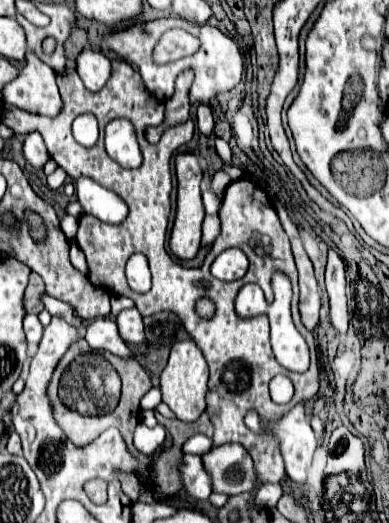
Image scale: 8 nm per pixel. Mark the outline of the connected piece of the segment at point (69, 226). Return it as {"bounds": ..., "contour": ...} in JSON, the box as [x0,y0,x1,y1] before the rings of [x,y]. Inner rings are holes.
{"bounds":[62,215,78,241],"contour":[[[66,215],[66,217],[62,219],[62,231],[64,231],[64,235],[66,235],[70,241],[76,237],[76,229],[78,229],[78,219]]]}

